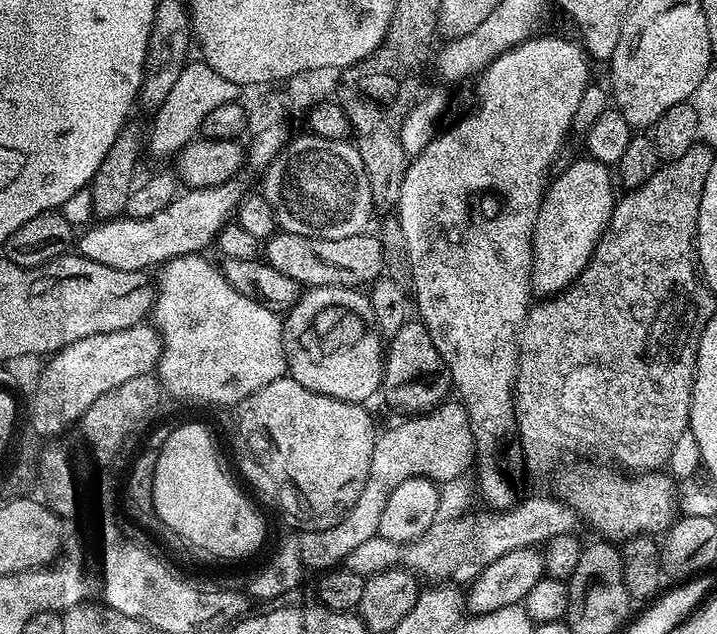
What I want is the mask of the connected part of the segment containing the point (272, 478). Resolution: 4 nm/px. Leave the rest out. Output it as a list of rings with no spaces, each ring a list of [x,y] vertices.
[[[291,376],[254,390],[250,398],[235,405],[236,456],[240,459],[240,472],[269,500],[277,504],[288,516],[297,520],[305,529],[334,526],[358,502],[366,478],[370,478],[370,458],[374,458],[374,446],[378,427],[372,421],[364,404],[342,402],[314,390],[306,390]]]

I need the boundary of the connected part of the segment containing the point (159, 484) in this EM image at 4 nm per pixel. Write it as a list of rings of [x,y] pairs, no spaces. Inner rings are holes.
[[[180,424],[161,444],[158,444],[157,466],[152,484],[152,510],[176,536],[188,544],[217,556],[220,560],[240,560],[252,556],[264,544],[264,520],[256,508],[248,508],[248,500],[240,488],[232,484],[224,464],[216,453],[212,432],[204,424]]]

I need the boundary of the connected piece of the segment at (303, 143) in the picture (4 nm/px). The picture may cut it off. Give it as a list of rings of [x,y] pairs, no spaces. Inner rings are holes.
[[[303,134],[297,140],[277,151],[264,176],[262,195],[264,203],[272,209],[272,219],[283,231],[302,234],[310,238],[350,238],[361,235],[374,215],[370,198],[370,182],[366,182],[366,170],[355,143],[343,140],[327,140],[321,136]]]

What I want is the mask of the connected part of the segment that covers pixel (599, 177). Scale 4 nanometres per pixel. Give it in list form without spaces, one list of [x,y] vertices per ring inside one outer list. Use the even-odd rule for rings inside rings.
[[[591,158],[583,159],[584,160],[574,161],[573,164],[557,178],[557,180],[555,177],[555,179],[549,183],[544,194],[544,201],[542,201],[540,209],[538,210],[538,222],[534,226],[534,238],[532,239],[532,286],[533,289],[535,289],[535,291],[544,298],[564,291],[564,289],[568,288],[574,281],[577,280],[577,278],[580,277],[582,270],[590,262],[590,258],[594,254],[594,250],[598,246],[598,242],[602,238],[602,234],[608,228],[608,223],[612,217],[612,211],[614,210],[614,206],[616,205],[616,201],[618,199],[617,193],[612,193],[612,180],[614,184],[614,176],[613,173],[612,176],[608,173],[611,172],[609,165],[603,164],[602,162],[598,162],[597,160],[593,160]]]

